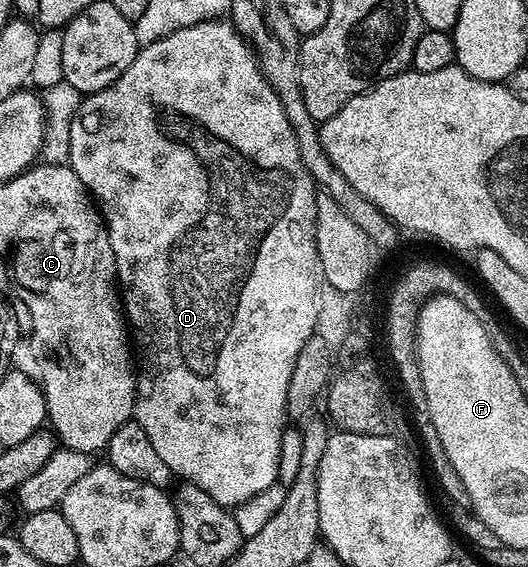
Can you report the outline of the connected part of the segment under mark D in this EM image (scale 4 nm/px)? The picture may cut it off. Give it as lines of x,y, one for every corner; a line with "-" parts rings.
224,18
215,20
203,20
194,26
186,26
182,30
174,30
174,34
166,34
166,38
158,38
158,42
150,42
143,45
137,52
134,62
109,88
103,88
100,92
93,92
85,95
80,101
80,108
76,111
76,117
70,126
70,146
68,147
67,163
82,178
82,182
92,194
92,199
96,201
101,216
104,217
104,224
108,228
110,246
114,250
116,259
116,279
118,281
118,291
122,297
122,311
130,325
130,336
134,341
134,352
138,357
138,371
136,372
136,407
134,418
146,430
146,438
150,438
150,443
154,445
154,451
170,466
173,477
181,481
198,486
214,498
222,507
229,510
244,504
250,498
262,494
262,490
273,487
277,483
278,474
278,454
282,450
282,434
286,427
287,412
287,391
290,387
291,374
294,371
295,358
298,352
305,346
307,340
313,335
312,322
316,319
316,311
319,303
324,301
320,292
320,282
324,278
322,262
319,260
319,250
316,245
316,210
315,200
318,185
308,173
302,160
302,154
298,150
298,138
292,129
290,118
282,106
279,94
274,86
270,84
264,75
264,69
260,66
260,61
247,40
241,36
236,25

